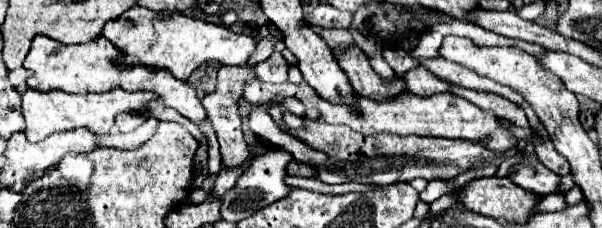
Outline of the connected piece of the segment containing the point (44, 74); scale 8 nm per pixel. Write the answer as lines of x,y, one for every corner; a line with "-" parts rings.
37,35
31,44
31,48
24,60
24,67
32,69
34,75
28,79
28,85
38,91
52,91
62,89
66,93
106,93
114,87
122,89
150,89
152,93
158,93
166,107
174,107
180,115
188,117
194,123
200,123
206,119
206,111
202,109
200,97
194,89
186,87
180,79
176,79
168,69
148,67
148,65
126,65
122,63
122,53
110,45
104,37
98,37
90,43
78,43
78,45
62,45
60,41
50,41
50,37

